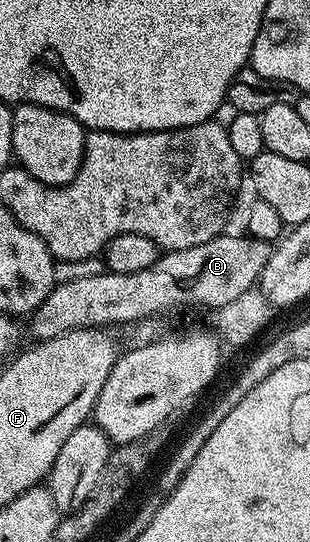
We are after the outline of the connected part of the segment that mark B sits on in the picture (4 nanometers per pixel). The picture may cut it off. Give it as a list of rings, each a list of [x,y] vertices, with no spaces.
[[[222,235],[207,243],[199,243],[199,247],[186,249],[170,249],[162,252],[151,267],[143,271],[135,271],[135,275],[119,275],[102,271],[88,275],[86,278],[72,279],[71,282],[54,284],[53,290],[43,299],[39,308],[34,309],[29,321],[29,333],[34,342],[55,339],[64,333],[76,329],[96,329],[98,327],[114,327],[120,321],[141,321],[144,317],[153,317],[156,313],[177,313],[180,309],[193,309],[202,305],[205,309],[218,311],[225,304],[239,298],[244,292],[252,290],[258,284],[264,265],[269,259],[271,245],[268,241],[260,241],[248,235],[229,237]]]

